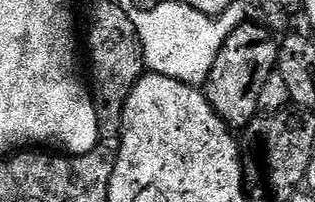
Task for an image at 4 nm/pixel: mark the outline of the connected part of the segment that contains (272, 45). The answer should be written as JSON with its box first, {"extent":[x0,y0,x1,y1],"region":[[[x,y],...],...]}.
{"extent":[203,25,281,128],"region":[[[256,25],[238,26],[229,35],[209,75],[209,82],[203,90],[209,103],[223,122],[230,128],[245,127],[261,111],[263,88],[277,71],[281,59],[281,45],[278,36],[270,28]]]}

